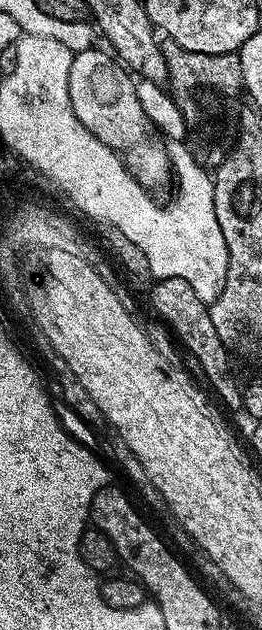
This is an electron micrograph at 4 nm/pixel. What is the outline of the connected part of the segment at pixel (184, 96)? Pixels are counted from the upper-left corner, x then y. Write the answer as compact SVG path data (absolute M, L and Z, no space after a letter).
M167 40L160 42L160 50L168 65L167 85L186 120L189 135L197 134L204 141L199 153L204 153L212 164L223 162L234 138L234 115L238 110L236 97L245 89L239 53L186 52L186 48Z

